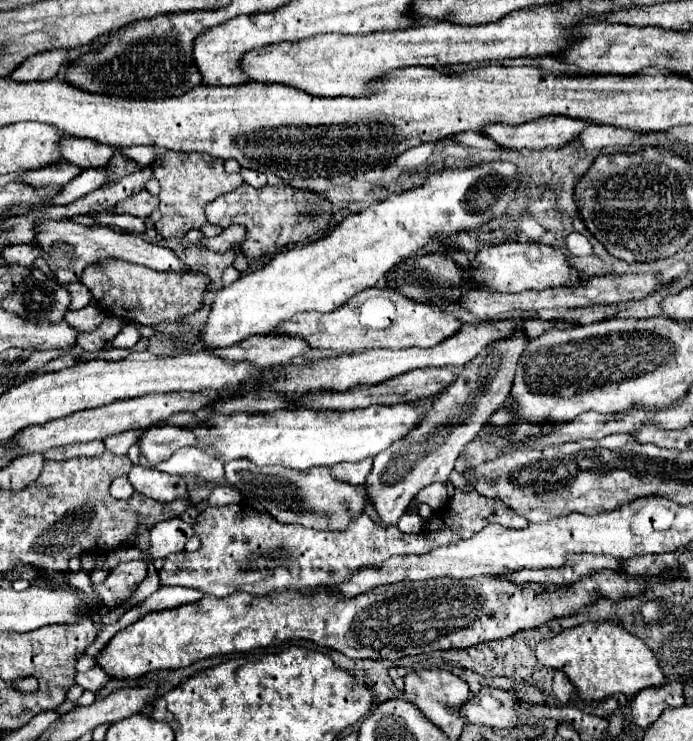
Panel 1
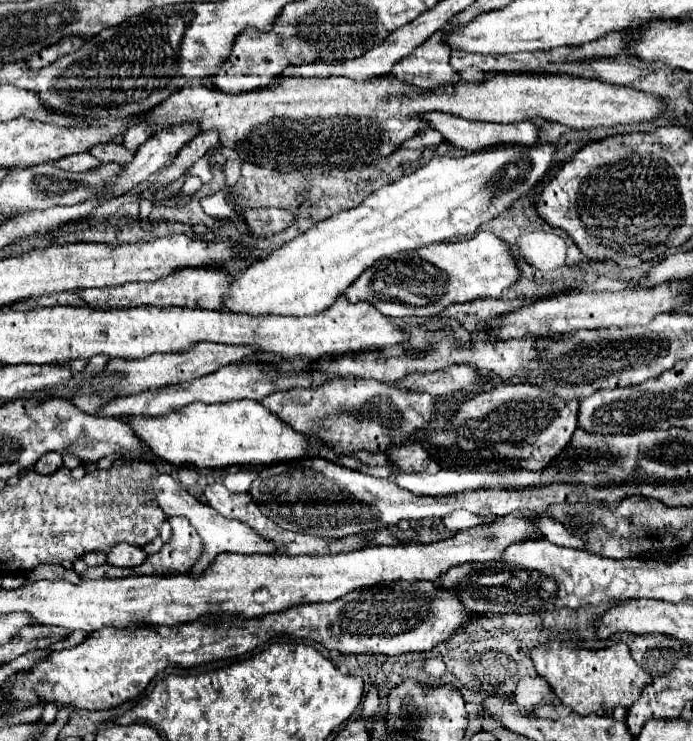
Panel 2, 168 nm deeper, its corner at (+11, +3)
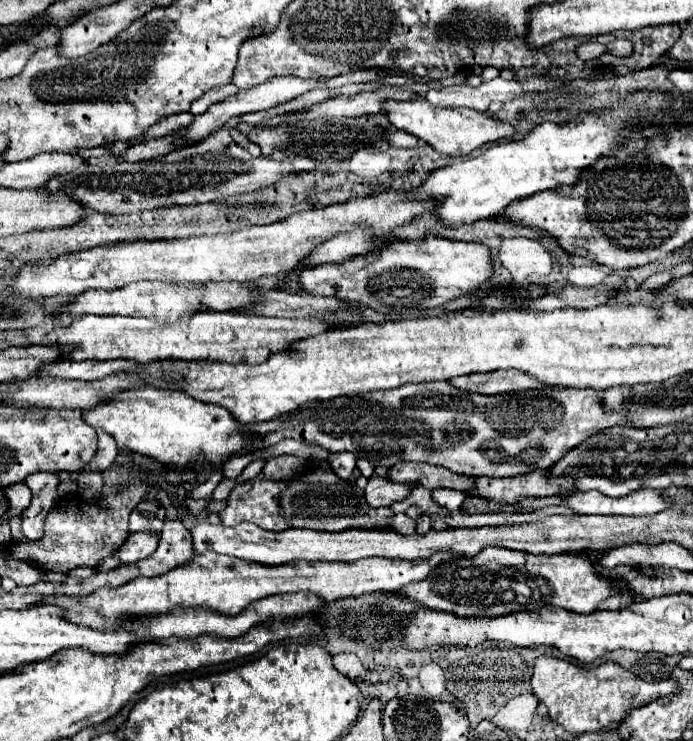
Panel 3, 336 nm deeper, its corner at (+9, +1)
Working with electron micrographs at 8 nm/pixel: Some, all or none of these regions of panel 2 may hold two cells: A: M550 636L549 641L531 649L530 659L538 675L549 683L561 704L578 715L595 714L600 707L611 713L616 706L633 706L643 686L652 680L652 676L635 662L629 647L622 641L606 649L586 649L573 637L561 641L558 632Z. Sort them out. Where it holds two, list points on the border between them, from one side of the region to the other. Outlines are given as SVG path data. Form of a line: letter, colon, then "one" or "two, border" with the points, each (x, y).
A: one

